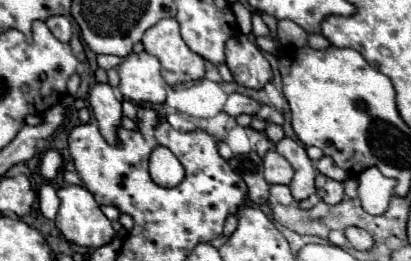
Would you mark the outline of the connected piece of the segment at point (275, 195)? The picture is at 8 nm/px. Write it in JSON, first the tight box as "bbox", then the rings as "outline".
{"bbox":[270,184,292,204],"outline":[[[274,184],[270,186],[270,202],[272,204],[292,204],[292,194],[290,194],[290,188],[288,186],[282,186],[282,184]]]}

